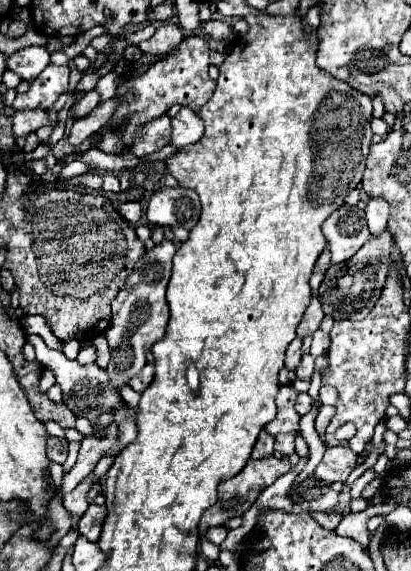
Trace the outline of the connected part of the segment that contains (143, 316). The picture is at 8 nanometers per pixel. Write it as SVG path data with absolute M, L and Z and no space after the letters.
M163 240L153 250L147 250L143 258L133 266L125 286L115 296L111 308L113 318L109 328L105 330L105 338L111 348L111 362L107 366L107 374L115 386L127 384L143 366L145 354L151 346L165 336L165 328L169 322L169 306L165 300L165 288L171 278L171 260L175 256L177 246L171 240Z

